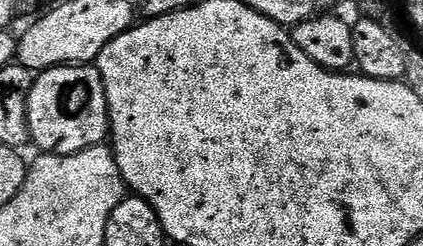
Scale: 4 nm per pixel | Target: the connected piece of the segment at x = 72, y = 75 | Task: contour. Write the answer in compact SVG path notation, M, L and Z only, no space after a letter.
M83 63L41 70L28 95L28 123L33 148L46 155L67 157L103 144L110 135L110 108L98 68Z

